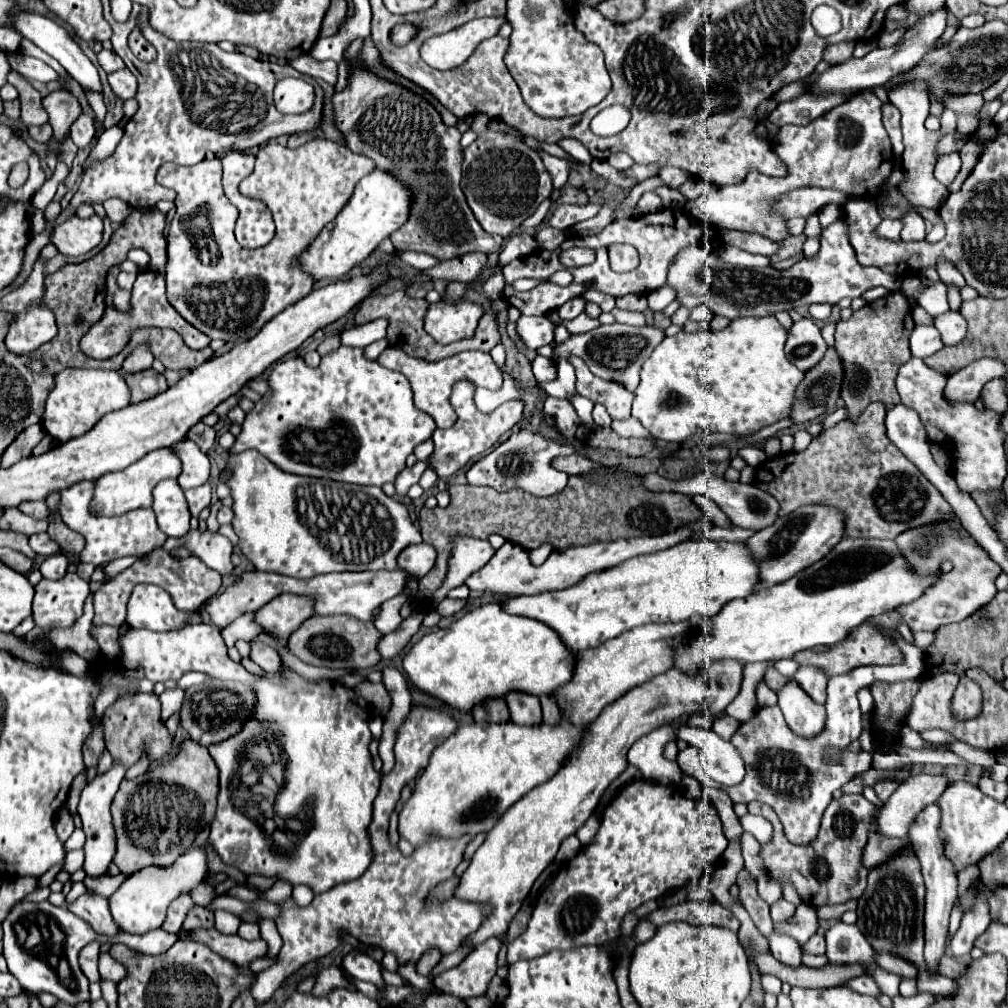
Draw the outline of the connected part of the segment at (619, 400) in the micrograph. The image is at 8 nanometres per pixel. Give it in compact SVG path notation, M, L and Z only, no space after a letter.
M569 357L569 361L575 365L575 371L577 371L577 393L579 395L605 405L613 421L623 421L631 417L633 393L623 389L619 383L609 383L609 381L595 377L591 371L587 371L583 359Z

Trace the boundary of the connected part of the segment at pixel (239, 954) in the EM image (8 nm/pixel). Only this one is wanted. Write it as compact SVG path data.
M199 929L193 933L183 933L183 931L179 933L179 937L185 937L185 935L189 935L187 939L195 939L209 945L221 957L233 963L239 963L239 967L249 967L253 959L267 957L267 943L263 939L247 941L247 939L241 939L239 935L223 935L217 929Z

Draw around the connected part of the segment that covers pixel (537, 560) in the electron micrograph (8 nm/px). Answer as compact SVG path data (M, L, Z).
M541 545L541 547L533 549L533 551L529 551L529 559L531 559L533 565L541 565L541 563L545 563L545 559L551 555L551 551L553 551L551 545Z

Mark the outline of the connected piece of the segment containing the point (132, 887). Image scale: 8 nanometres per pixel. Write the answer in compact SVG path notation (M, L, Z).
M191 849L183 853L173 865L167 867L143 867L141 871L129 875L111 895L109 899L111 915L123 931L135 935L157 929L163 925L165 911L171 905L171 901L177 899L181 893L189 893L193 887L197 887L197 883L203 881L205 873L207 873L207 861L203 849Z

